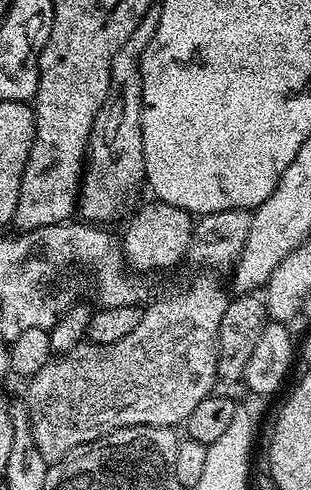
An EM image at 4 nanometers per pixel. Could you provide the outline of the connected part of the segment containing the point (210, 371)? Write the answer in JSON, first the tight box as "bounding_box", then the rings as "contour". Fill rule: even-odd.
{"bounding_box":[25,284,228,462],"contour":[[[198,284],[195,288],[190,288],[187,292],[178,292],[175,296],[166,296],[163,300],[158,300],[149,309],[148,307],[142,313],[140,326],[128,334],[128,338],[120,338],[120,342],[111,344],[91,344],[81,342],[67,352],[55,355],[50,361],[38,371],[35,376],[29,377],[26,388],[25,407],[30,410],[30,429],[36,438],[36,446],[40,454],[47,462],[57,462],[62,460],[71,450],[81,444],[92,442],[96,437],[101,436],[103,432],[111,428],[126,428],[127,426],[171,426],[181,425],[196,410],[196,406],[206,396],[215,391],[216,381],[218,380],[218,331],[220,330],[220,318],[224,314],[228,296],[222,292],[217,292],[210,284]]]}

